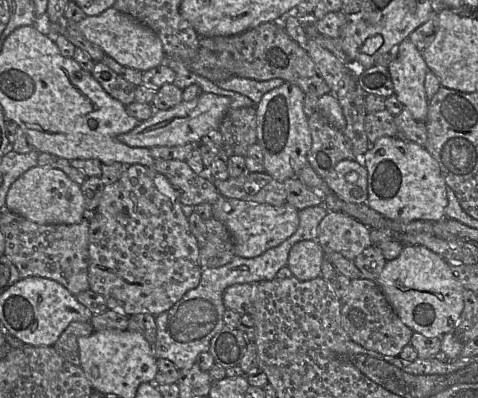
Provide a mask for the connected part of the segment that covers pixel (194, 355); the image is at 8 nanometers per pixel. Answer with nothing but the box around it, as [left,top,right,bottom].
[152,205,328,370]

